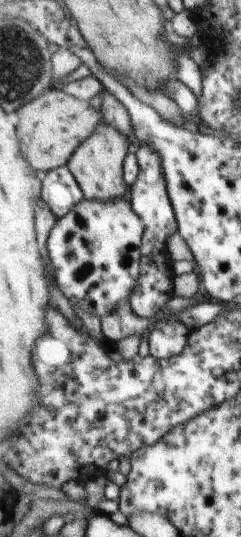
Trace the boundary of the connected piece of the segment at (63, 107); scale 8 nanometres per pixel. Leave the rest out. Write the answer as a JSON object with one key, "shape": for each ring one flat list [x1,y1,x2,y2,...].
{"shape":[[59,86,49,88,22,106,21,110,17,112,22,153,27,162,41,175,67,165,79,146,95,133,104,120,101,110,95,110,88,101,67,94]]}

